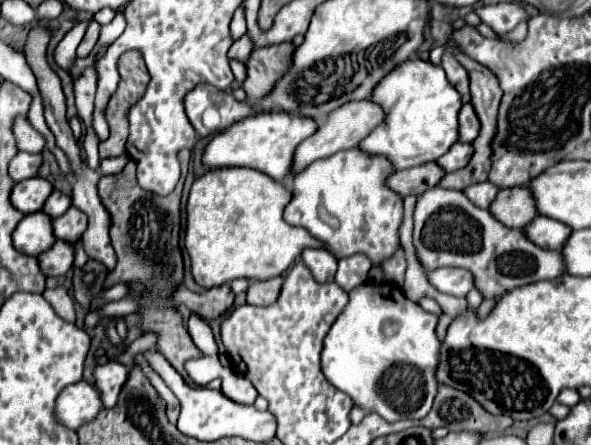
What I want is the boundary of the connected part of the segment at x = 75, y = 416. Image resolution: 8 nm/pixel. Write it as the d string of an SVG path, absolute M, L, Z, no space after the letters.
M87 381L67 385L57 397L55 417L69 429L79 429L103 409L99 389Z

